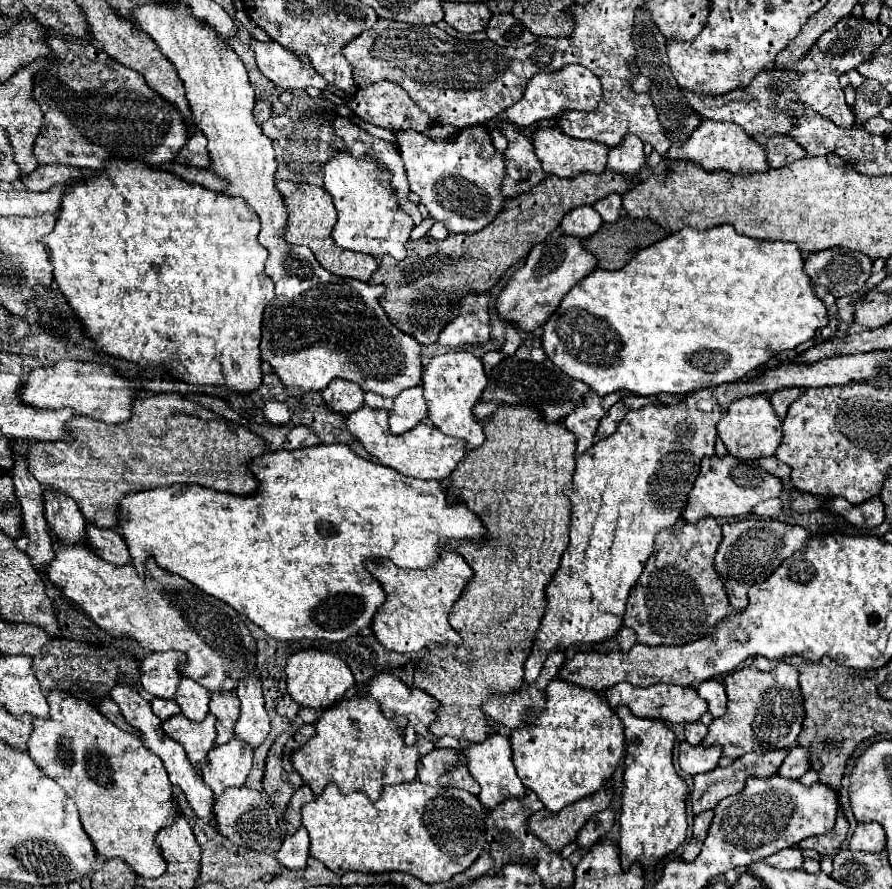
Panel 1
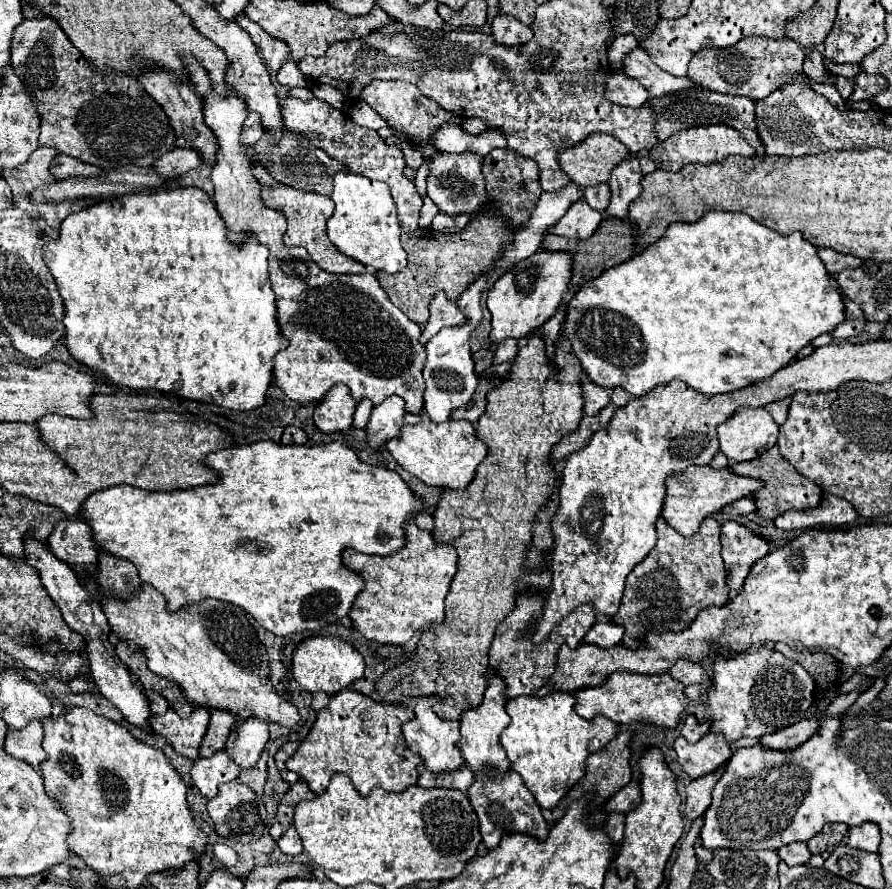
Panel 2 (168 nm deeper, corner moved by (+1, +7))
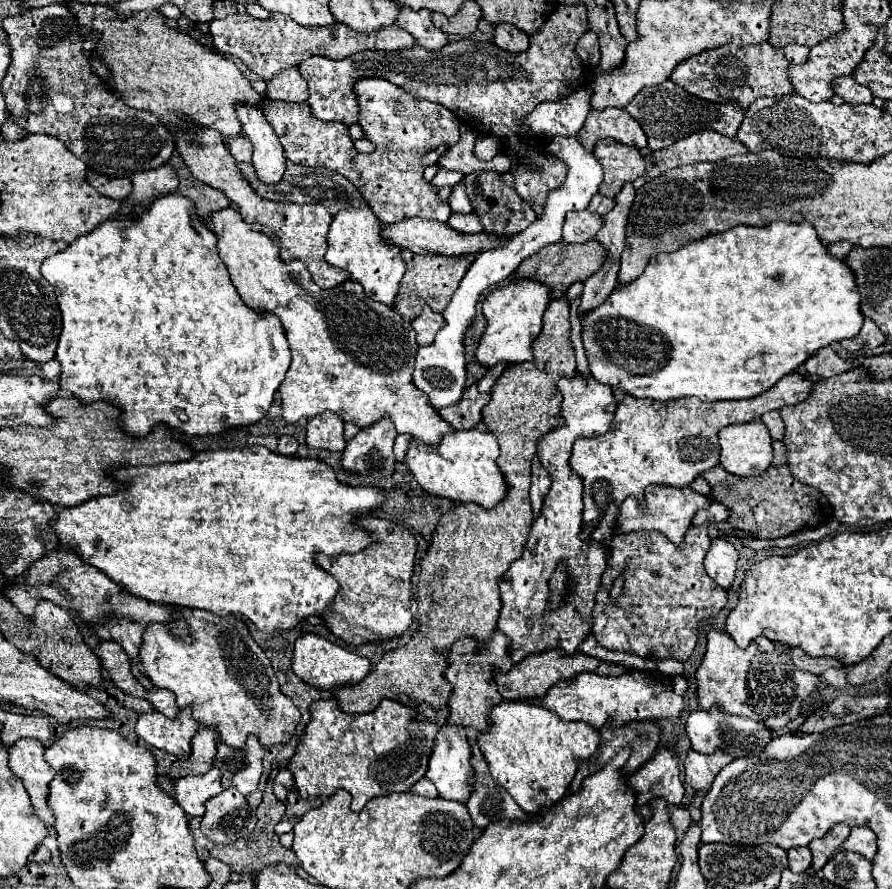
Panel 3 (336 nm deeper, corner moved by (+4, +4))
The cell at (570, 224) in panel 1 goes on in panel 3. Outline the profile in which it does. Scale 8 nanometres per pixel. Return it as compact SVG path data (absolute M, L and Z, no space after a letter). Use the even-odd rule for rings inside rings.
M570 211L564 221L564 241L566 243L586 243L594 239L602 227L602 217L590 211Z

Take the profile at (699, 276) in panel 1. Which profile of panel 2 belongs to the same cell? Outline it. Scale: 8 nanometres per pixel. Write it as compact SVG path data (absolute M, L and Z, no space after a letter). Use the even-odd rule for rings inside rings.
M709 212L695 224L675 222L673 226L667 228L667 232L663 234L661 240L647 246L641 254L633 256L625 264L605 270L599 278L587 282L587 286L581 286L581 290L567 304L567 320L563 324L563 334L573 344L573 352L581 360L581 366L587 372L587 376L603 388L619 386L633 396L643 396L659 384L669 384L673 380L681 380L701 394L717 396L717 394L735 392L745 386L757 384L765 378L771 378L777 370L781 370L783 366L793 362L793 358L797 356L797 352L803 346L811 344L821 334L831 334L841 322L845 322L845 302L843 302L841 288L837 286L835 278L825 270L821 258L817 256L817 248L813 248L811 242L805 240L803 234L793 232L789 236L781 236L745 214Z

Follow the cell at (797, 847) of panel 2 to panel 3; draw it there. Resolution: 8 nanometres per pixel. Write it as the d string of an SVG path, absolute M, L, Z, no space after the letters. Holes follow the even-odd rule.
M792 847L788 849L788 869L792 873L804 873L810 867L812 853L808 847Z

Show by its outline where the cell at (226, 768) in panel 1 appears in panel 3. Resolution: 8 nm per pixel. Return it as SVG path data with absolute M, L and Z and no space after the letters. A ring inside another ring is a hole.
M212 767L204 775L186 775L176 781L176 801L186 811L186 815L202 815L204 803L222 791L222 773Z

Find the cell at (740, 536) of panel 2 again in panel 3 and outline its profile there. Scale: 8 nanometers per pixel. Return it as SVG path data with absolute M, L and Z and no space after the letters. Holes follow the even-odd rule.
M718 537L712 541L706 559L704 559L704 567L708 571L708 575L722 587L728 589L734 581L734 573L736 573L736 561L738 561L738 551L736 547Z

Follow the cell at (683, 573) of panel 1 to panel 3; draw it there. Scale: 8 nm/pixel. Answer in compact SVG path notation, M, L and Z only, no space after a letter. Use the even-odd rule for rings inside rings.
M696 525L686 531L686 539L682 545L674 545L666 541L662 533L622 533L611 541L611 554L607 567L601 577L601 584L596 594L594 606L594 625L592 635L606 645L606 649L622 651L630 655L638 655L644 659L678 659L686 661L698 639L698 625L702 619L710 619L718 615L726 605L726 591L720 585L710 581L710 575L704 569L704 555L710 549L708 525ZM624 572L624 589L617 599L609 599L612 583L620 573Z

